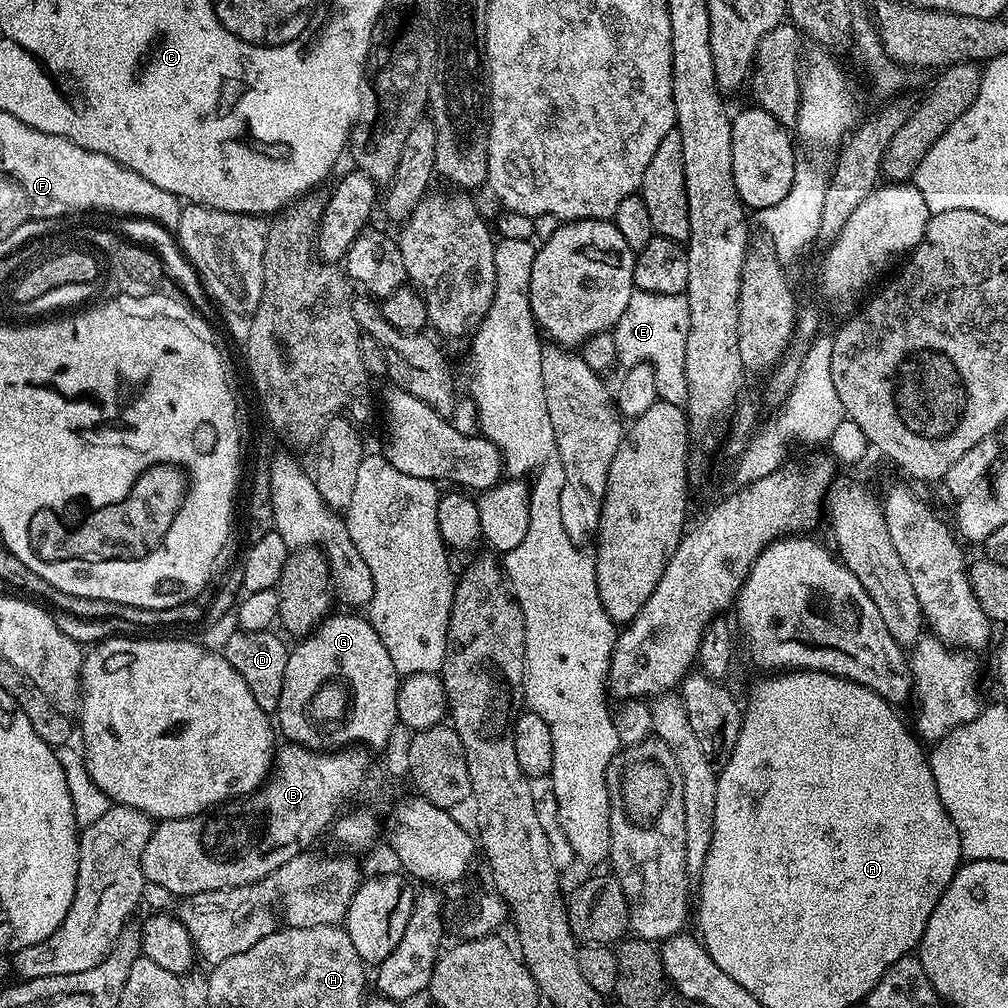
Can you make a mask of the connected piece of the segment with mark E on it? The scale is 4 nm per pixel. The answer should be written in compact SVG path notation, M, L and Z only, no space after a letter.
M634 290L626 310L612 329L618 349L617 363L625 369L649 363L655 370L660 399L683 407L688 401L685 354L689 330L690 306L685 293L660 295Z

